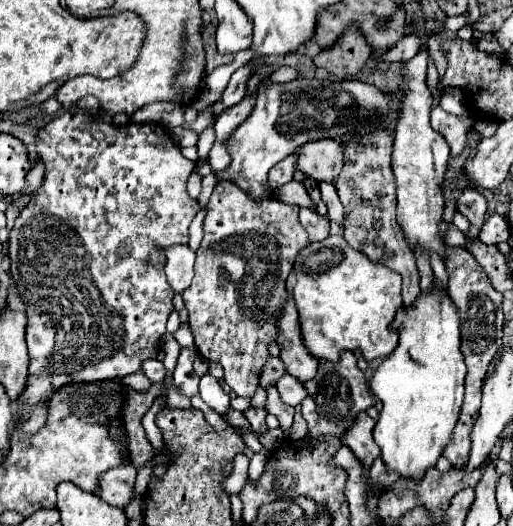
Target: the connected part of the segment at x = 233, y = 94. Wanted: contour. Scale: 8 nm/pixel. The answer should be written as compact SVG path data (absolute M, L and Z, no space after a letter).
M247 65L241 67L241 69L237 69L237 71L233 73L233 77L231 77L231 81L229 81L229 87L225 89L223 99L221 99L221 105L223 105L225 109L231 107L231 105L235 105L235 103L239 103L239 101L245 97L245 93L247 93L247 83L249 83L251 75L253 75L253 71L251 71Z

